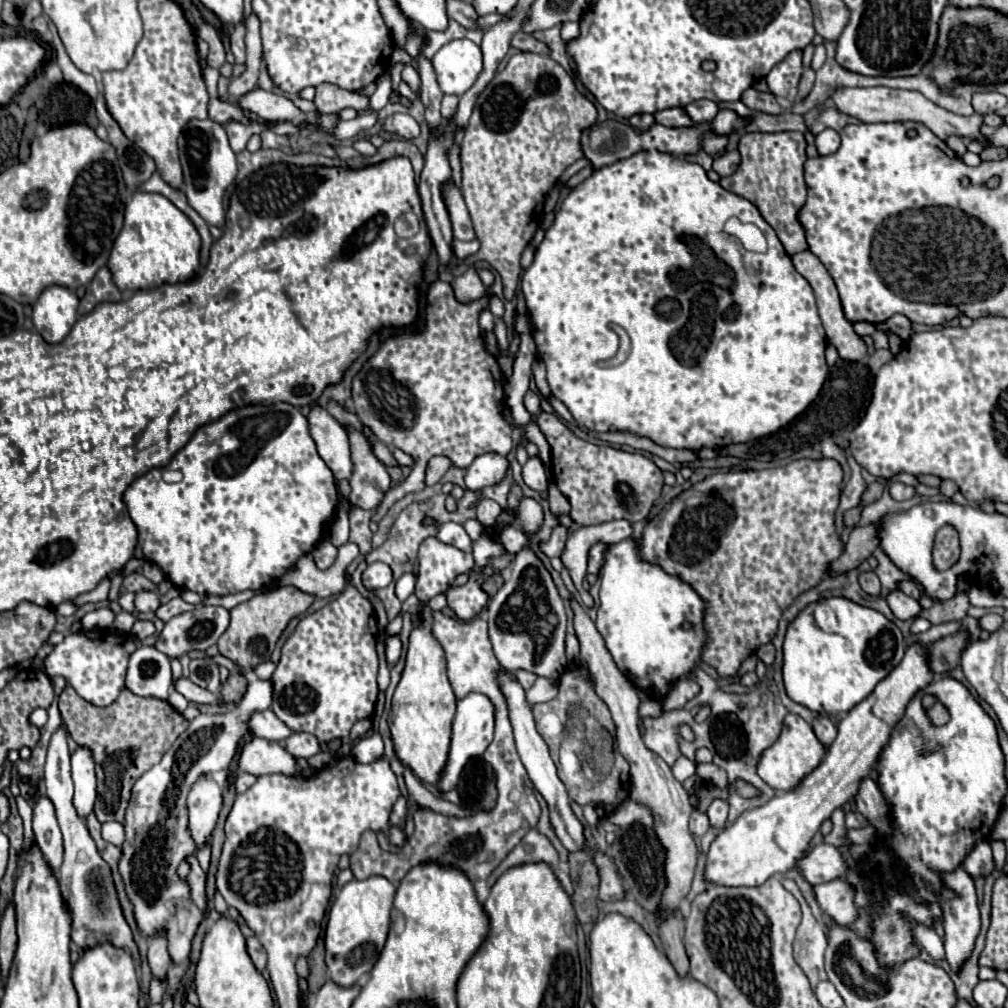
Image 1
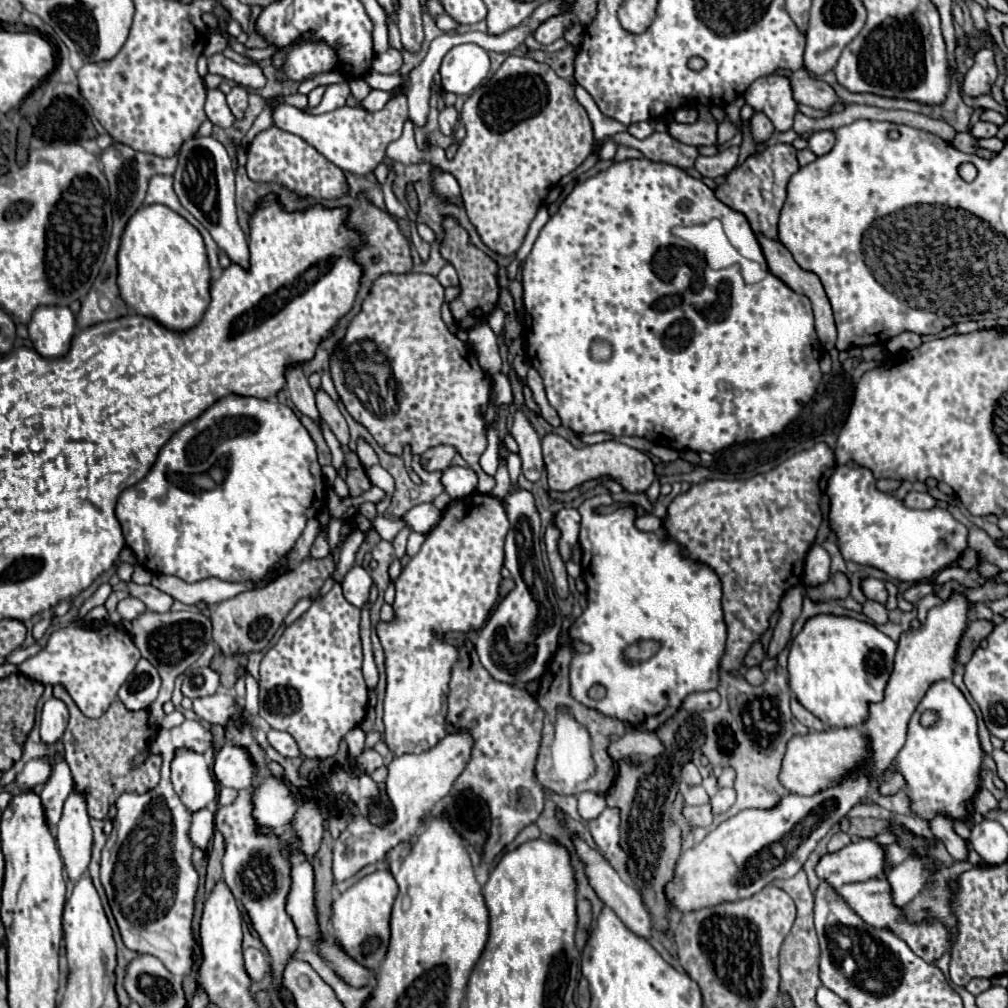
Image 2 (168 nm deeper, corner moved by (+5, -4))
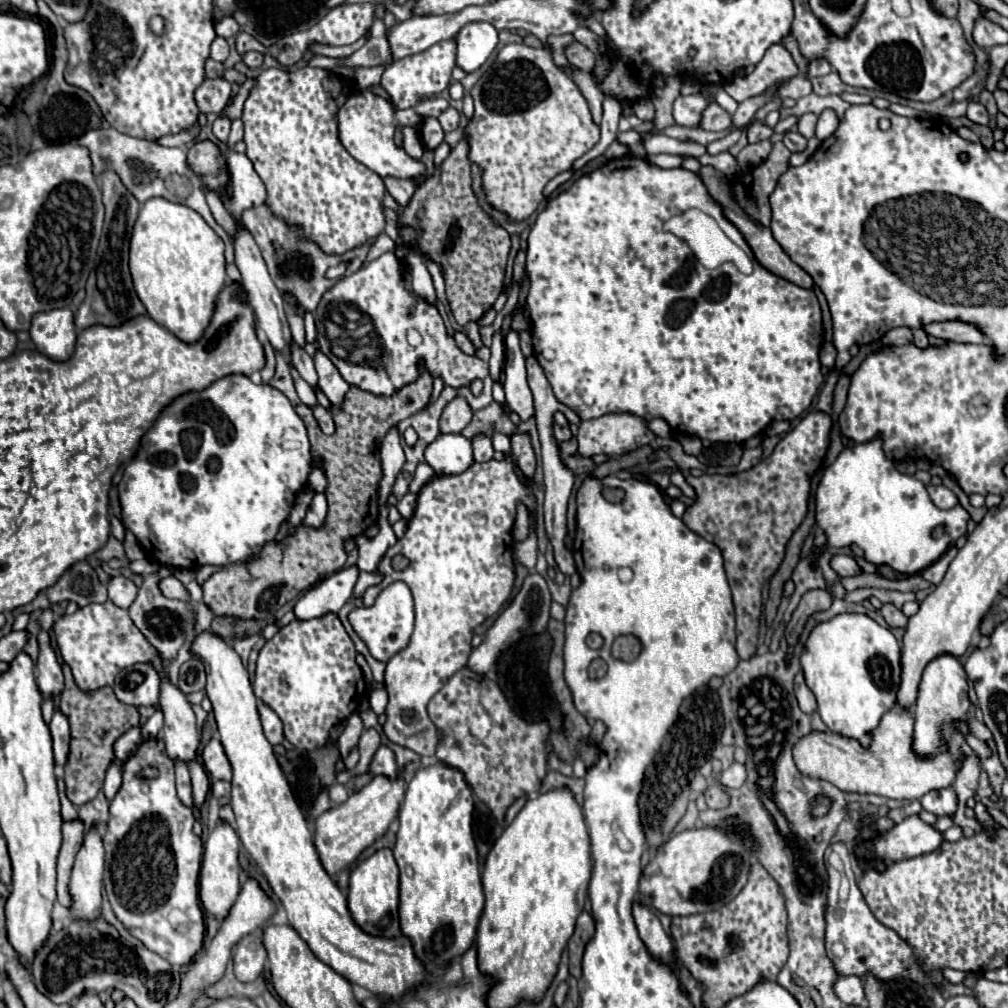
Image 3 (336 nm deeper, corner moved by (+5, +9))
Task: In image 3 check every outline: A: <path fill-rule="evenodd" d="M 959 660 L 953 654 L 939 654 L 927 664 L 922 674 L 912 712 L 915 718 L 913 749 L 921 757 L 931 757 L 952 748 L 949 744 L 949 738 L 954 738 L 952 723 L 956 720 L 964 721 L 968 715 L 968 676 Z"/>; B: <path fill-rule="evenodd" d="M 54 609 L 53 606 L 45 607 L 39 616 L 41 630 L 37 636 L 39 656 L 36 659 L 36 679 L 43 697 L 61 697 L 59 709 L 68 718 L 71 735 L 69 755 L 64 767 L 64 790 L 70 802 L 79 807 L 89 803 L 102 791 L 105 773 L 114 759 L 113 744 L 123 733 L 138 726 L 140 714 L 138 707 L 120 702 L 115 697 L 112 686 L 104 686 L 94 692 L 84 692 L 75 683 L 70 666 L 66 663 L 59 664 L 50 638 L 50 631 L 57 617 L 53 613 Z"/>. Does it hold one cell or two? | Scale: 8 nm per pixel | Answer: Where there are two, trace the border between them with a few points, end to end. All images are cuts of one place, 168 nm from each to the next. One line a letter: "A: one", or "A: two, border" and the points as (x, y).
A: one
B: two, border (62, 664), (63, 687), (60, 695)

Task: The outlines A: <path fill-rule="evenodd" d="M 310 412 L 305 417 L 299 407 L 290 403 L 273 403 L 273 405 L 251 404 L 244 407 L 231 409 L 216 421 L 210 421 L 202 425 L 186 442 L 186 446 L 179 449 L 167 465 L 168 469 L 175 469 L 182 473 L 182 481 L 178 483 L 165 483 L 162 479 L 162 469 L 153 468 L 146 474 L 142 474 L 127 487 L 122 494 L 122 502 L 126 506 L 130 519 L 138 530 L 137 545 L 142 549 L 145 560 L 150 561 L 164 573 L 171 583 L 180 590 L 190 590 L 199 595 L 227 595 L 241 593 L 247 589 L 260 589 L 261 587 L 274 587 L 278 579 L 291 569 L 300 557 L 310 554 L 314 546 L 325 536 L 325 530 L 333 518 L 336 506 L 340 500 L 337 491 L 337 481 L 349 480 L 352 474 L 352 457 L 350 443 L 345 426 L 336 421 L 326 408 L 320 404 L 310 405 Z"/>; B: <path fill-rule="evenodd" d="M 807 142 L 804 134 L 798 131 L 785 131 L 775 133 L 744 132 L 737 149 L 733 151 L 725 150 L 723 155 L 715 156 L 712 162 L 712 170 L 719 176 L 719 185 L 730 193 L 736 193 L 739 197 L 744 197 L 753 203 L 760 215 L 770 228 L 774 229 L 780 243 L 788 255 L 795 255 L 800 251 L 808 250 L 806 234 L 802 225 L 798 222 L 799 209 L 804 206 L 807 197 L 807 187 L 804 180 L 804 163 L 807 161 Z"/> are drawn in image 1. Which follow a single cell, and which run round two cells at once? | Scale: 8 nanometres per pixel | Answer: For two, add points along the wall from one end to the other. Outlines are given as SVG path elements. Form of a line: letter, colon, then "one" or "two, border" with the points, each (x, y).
A: two, border (307, 417), (308, 428), (317, 452), (337, 480)
B: two, border (737, 149), (740, 156), (738, 166), (733, 172), (721, 178)

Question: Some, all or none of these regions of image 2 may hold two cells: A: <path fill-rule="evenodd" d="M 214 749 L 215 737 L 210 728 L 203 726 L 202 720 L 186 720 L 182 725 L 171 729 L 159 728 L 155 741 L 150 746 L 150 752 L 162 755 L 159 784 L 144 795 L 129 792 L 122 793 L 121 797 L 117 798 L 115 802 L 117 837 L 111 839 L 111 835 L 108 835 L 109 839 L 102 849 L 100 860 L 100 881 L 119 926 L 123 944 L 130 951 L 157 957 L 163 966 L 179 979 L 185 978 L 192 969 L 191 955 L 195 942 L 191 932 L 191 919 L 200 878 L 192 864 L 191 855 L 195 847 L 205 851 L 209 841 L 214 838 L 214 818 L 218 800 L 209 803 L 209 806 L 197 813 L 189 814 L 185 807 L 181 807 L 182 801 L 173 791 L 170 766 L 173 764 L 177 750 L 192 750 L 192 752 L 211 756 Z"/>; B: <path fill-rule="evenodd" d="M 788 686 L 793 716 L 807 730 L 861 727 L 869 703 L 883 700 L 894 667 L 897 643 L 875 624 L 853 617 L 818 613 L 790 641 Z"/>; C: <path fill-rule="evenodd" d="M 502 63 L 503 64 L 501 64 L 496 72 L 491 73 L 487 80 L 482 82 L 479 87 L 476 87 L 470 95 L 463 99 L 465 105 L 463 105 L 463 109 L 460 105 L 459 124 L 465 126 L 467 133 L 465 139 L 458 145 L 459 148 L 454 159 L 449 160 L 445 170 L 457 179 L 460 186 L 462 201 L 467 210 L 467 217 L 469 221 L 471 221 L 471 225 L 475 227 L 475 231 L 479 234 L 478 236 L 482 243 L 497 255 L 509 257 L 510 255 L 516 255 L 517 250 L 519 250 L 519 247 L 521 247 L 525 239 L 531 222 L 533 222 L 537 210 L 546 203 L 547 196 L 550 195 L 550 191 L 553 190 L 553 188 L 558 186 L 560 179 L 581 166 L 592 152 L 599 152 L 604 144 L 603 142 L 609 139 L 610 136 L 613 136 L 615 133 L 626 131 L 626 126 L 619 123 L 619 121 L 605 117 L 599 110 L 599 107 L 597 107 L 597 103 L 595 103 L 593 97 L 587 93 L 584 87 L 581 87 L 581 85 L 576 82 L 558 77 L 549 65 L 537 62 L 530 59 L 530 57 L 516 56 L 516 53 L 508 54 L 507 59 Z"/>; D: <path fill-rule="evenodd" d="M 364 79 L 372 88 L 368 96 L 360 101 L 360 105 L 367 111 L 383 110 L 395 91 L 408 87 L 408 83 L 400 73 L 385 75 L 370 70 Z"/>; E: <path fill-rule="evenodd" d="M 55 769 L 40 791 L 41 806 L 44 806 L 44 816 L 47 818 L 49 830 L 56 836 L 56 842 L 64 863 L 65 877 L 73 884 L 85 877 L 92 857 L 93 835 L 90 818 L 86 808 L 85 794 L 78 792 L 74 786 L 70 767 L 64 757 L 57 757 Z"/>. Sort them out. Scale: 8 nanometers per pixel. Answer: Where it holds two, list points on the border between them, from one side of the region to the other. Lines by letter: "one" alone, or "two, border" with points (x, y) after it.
A: two, border (192, 814), (187, 834), (194, 847)
B: two, border (791, 697), (796, 698), (827, 727)
C: two, border (573, 82), (571, 85), (574, 96), (584, 109), (592, 125), (592, 151)
D: two, border (405, 82), (389, 90), (372, 89)
E: two, border (74, 786), (63, 803), (55, 834)

